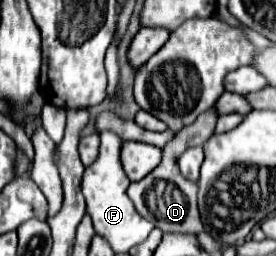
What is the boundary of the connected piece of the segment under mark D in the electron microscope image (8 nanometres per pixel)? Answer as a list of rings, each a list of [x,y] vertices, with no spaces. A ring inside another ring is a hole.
[[[209,109],[209,111],[201,113],[191,125],[177,131],[173,135],[173,139],[167,141],[167,145],[163,147],[161,163],[147,177],[143,177],[137,183],[131,183],[127,189],[127,195],[133,201],[139,215],[145,217],[147,221],[151,221],[163,233],[201,233],[203,231],[199,211],[197,211],[197,183],[185,181],[181,177],[179,167],[177,167],[177,159],[187,149],[187,143],[205,143],[213,135],[215,123],[217,123],[217,113],[215,113],[215,109]],[[159,181],[163,181],[167,185],[167,189],[161,193],[157,191]]]

